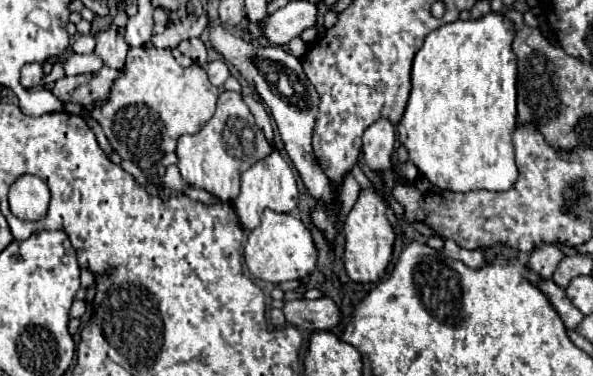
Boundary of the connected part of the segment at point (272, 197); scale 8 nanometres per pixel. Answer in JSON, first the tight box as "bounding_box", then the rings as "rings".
{"bounding_box":[233,149,299,231],"rings":[[[275,149],[271,155],[267,155],[265,159],[257,161],[253,167],[249,167],[241,175],[241,193],[233,201],[233,209],[235,209],[243,229],[251,231],[251,229],[255,229],[261,223],[263,209],[269,207],[269,209],[273,209],[277,213],[289,213],[291,209],[295,209],[297,201],[299,201],[299,191],[297,191],[293,169],[289,167],[289,163]]]}

